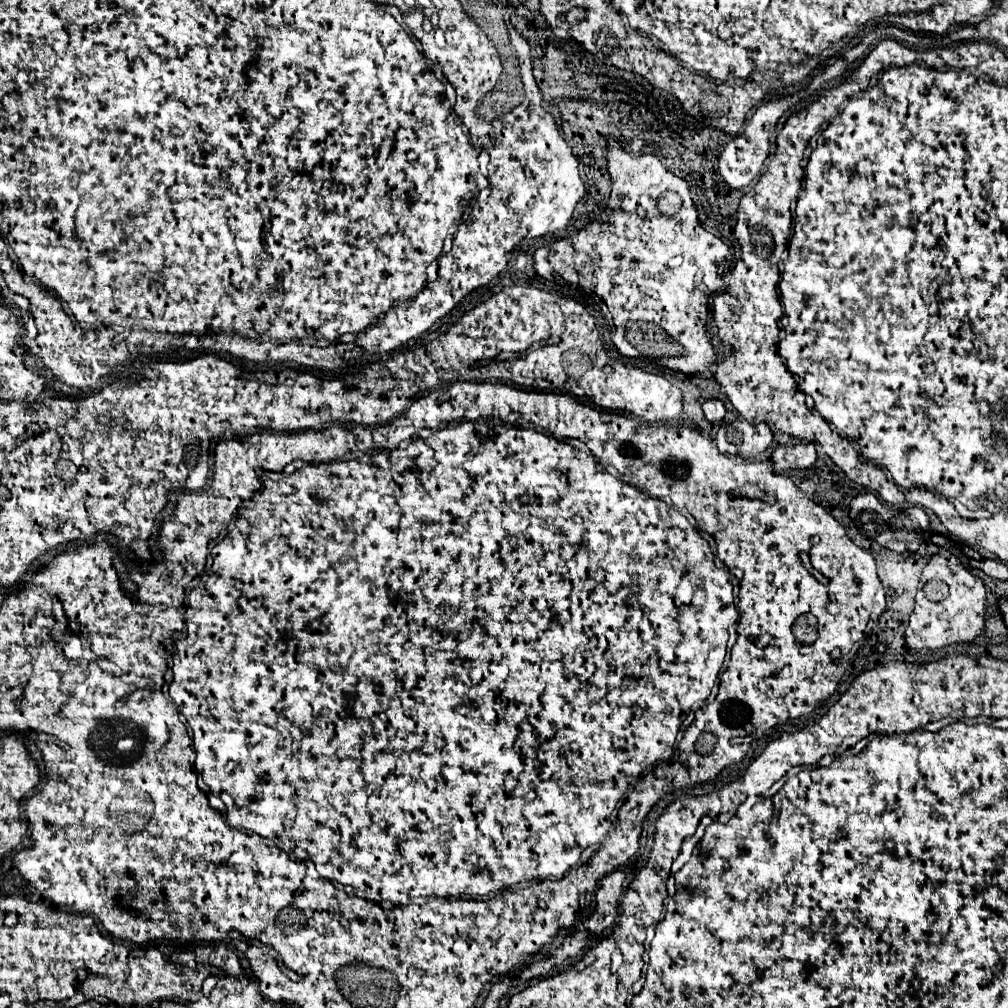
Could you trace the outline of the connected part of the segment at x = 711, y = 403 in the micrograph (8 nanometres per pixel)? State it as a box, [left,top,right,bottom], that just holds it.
[702,400,726,422]

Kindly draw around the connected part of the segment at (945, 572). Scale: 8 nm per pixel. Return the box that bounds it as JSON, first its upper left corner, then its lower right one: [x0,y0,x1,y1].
[904,550,986,650]

